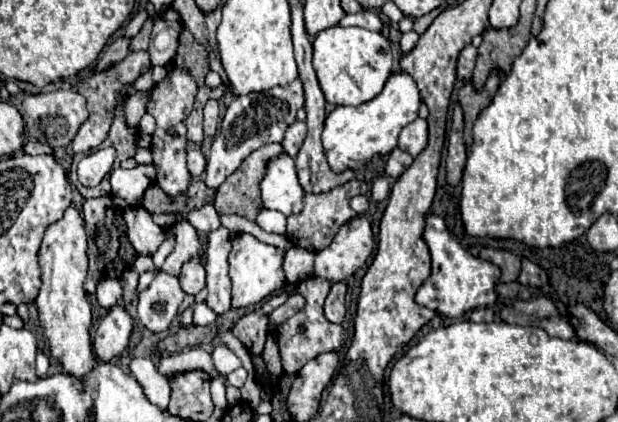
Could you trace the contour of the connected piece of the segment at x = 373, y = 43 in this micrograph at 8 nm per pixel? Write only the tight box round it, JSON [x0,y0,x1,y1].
[312,26,392,106]

